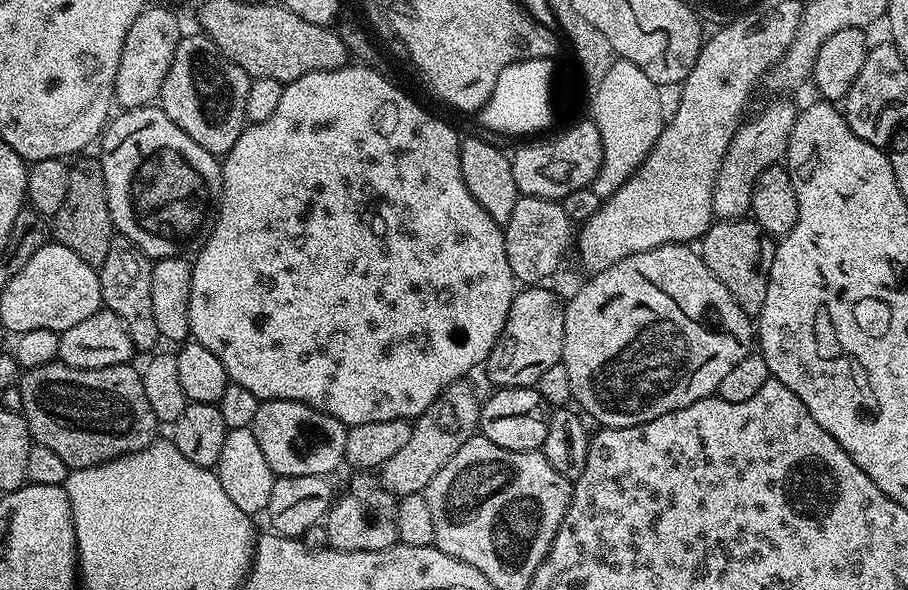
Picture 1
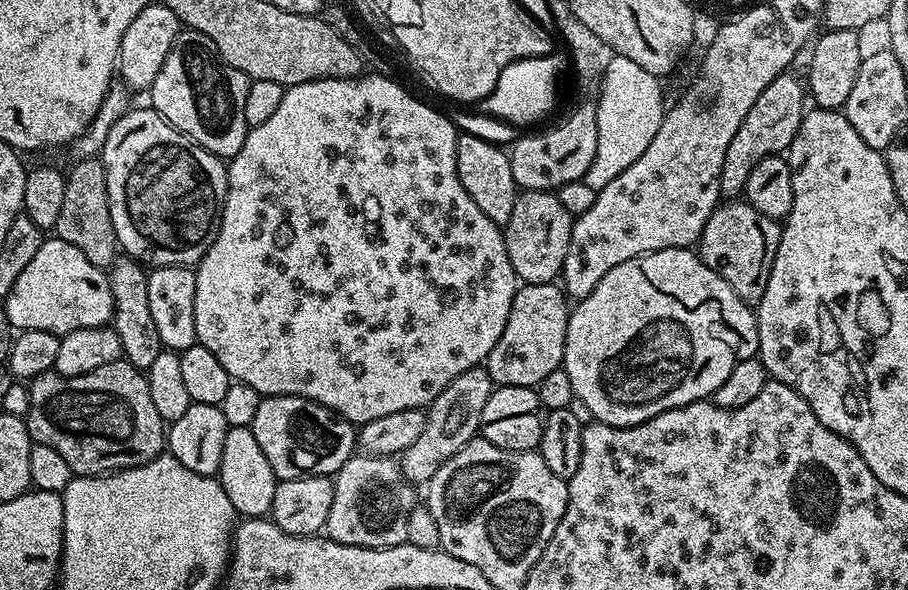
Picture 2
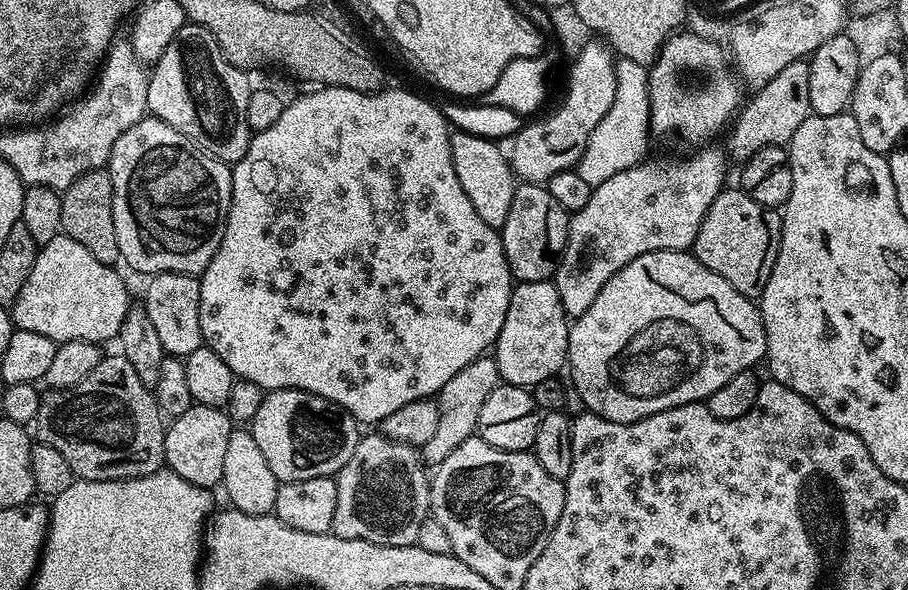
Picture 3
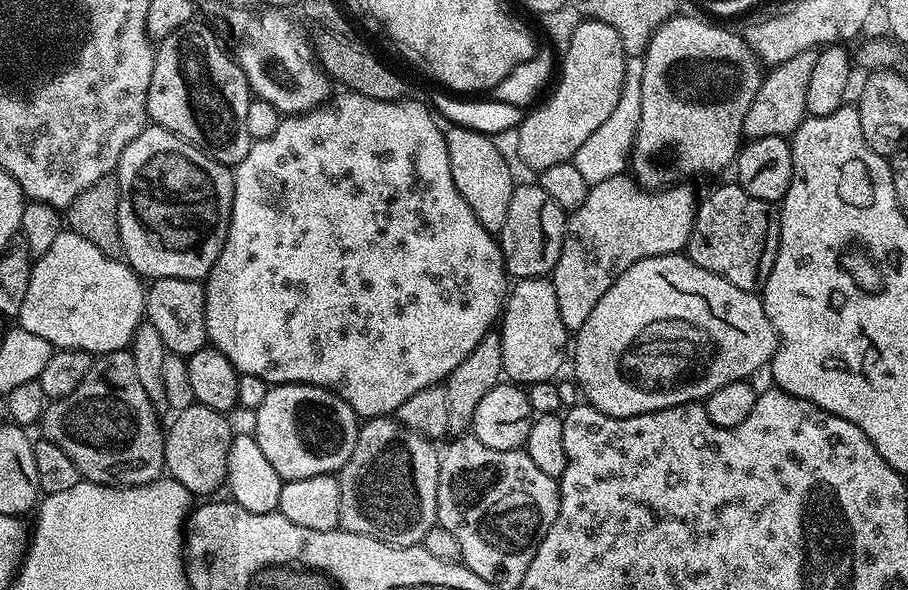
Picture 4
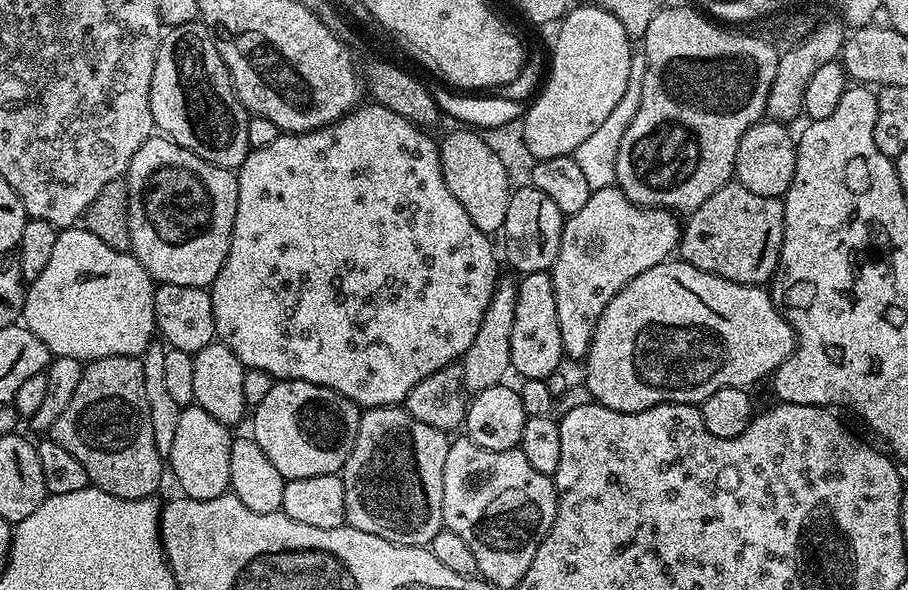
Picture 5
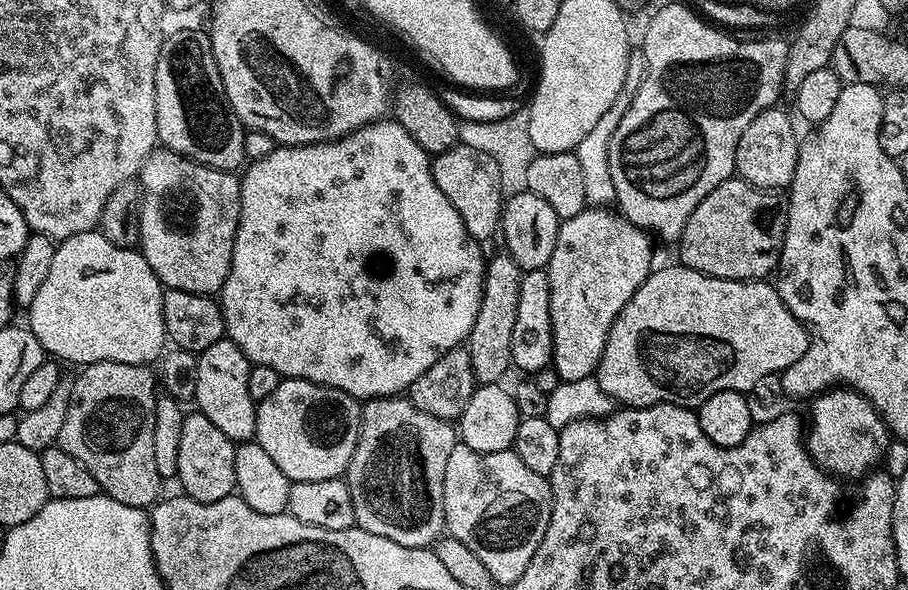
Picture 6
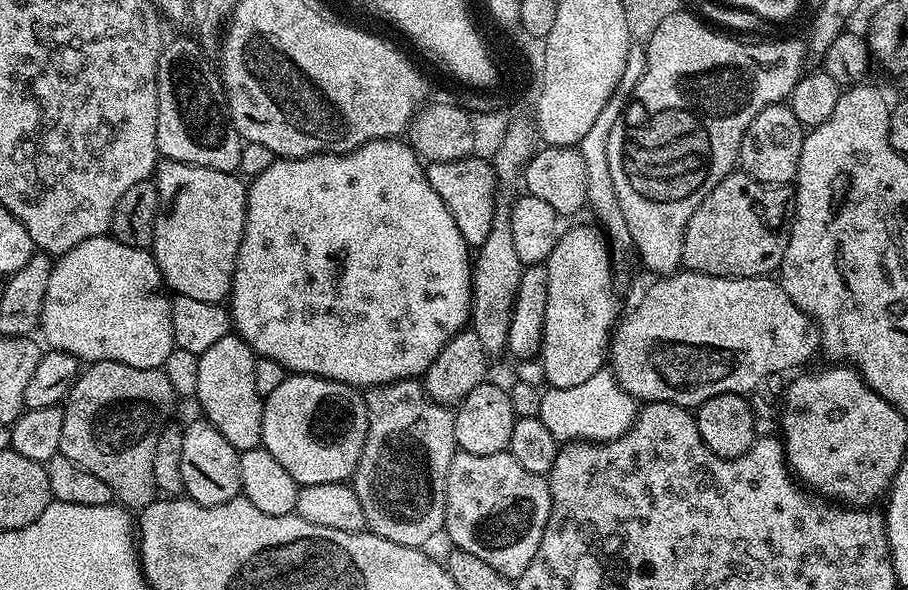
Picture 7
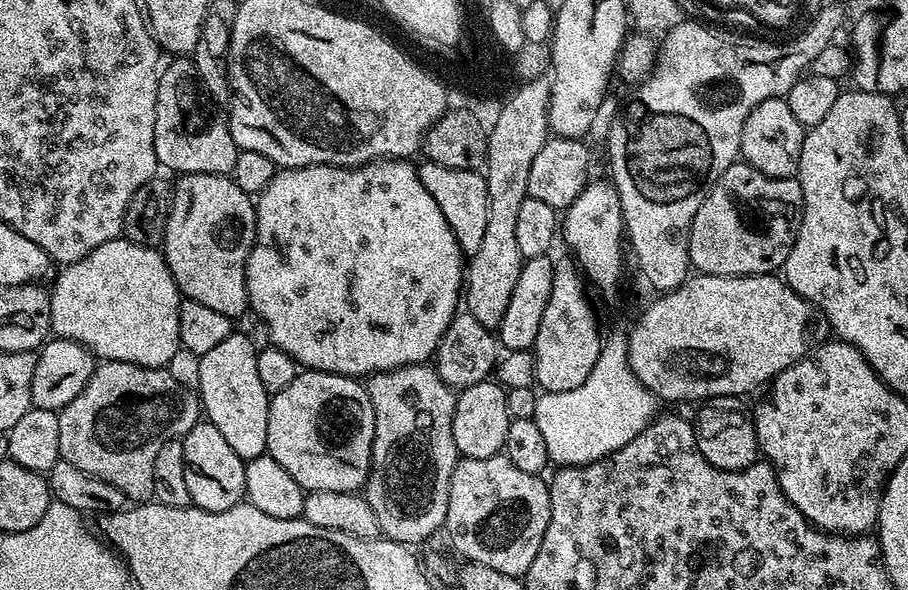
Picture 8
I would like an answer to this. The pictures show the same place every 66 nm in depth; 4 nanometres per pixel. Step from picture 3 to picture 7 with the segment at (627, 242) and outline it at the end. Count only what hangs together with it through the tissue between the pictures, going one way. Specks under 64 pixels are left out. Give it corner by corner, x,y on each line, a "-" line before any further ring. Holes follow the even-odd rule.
576,224
573,228
565,227
556,240
554,250
550,250
546,267
546,318
538,359
542,370
546,370
548,388
579,386
580,383
594,378
594,374
598,374
598,370
605,367
612,333
621,315
620,308
616,305
617,289
612,279
612,254
605,233
595,232
588,224

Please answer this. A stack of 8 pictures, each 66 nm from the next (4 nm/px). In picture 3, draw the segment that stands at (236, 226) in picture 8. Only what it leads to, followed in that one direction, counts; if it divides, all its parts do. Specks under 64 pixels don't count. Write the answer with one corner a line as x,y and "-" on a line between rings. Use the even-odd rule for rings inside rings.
148,114
134,122
110,154
106,171
112,183
114,234
118,237
120,260
136,272
185,272
194,277
210,266
210,258
220,248
232,205
232,168
203,152
190,138

